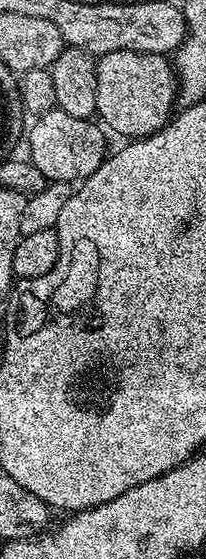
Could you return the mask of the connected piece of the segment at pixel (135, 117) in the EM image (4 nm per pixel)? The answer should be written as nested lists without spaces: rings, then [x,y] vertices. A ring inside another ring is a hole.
[[[148,51],[105,53],[96,58],[95,68],[97,69],[97,109],[95,115],[108,128],[111,126],[117,134],[128,135],[126,138],[131,141],[144,139],[146,135],[160,131],[173,117],[173,112],[177,107],[179,80],[176,68],[168,56],[154,55]]]

